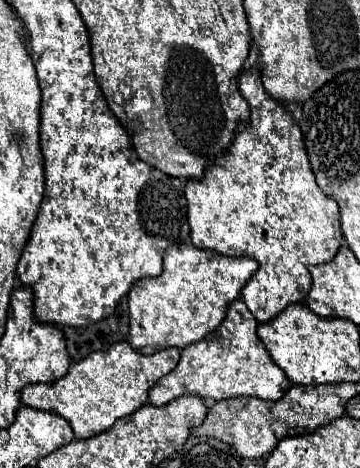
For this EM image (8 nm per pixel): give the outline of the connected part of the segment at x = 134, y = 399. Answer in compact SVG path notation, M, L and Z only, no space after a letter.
M118 341L108 351L94 351L86 359L74 363L68 375L54 383L26 385L22 389L22 403L64 417L72 425L76 439L94 437L110 429L110 425L120 417L126 417L146 405L150 387L174 369L178 361L180 349L176 347L156 351L148 357L134 351L128 341Z

